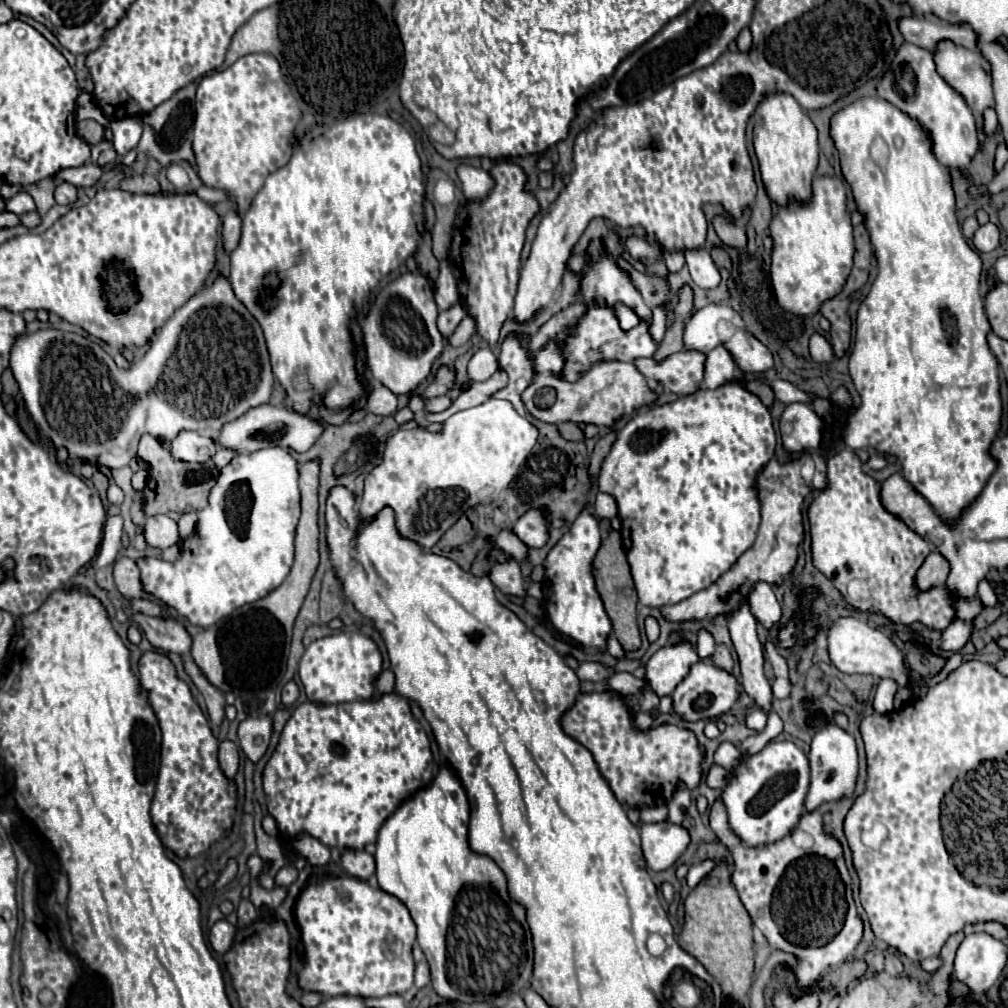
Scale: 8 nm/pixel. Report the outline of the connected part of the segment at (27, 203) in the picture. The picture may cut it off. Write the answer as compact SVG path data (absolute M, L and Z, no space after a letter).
M18 192L14 198L10 198L6 202L6 210L14 212L14 214L24 214L24 212L36 210L36 204L34 204L34 198L28 192Z

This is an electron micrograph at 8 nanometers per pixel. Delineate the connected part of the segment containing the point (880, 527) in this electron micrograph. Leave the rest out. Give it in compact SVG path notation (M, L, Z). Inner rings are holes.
M842 448L828 458L828 488L812 502L808 518L812 562L834 582L850 606L880 614L892 624L920 622L930 630L944 630L956 620L954 592L946 586L922 592L916 584L916 572L930 554L928 540L882 506L878 482L862 472L862 462L852 450Z

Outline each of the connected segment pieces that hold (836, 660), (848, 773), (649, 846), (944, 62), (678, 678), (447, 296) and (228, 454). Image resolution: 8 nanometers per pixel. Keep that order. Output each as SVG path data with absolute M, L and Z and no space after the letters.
M840 616L826 630L826 640L828 640L830 660L840 672L872 674L876 678L894 678L900 686L908 684L908 672L904 670L904 664L902 664L902 652L882 630L868 626L858 618Z
M826 724L816 732L812 738L812 750L808 754L810 758L810 790L805 799L805 810L808 812L816 810L818 806L840 800L844 796L850 796L854 792L856 774L858 774L858 754L856 754L856 742L850 734L846 734L836 724Z
M672 822L642 824L640 832L642 832L642 856L650 872L670 868L690 842L688 832Z
M950 42L938 44L938 52L934 52L934 60L938 64L938 74L956 90L964 96L966 104L974 114L982 114L984 108L994 106L994 96L992 96L992 84L990 84L990 72L986 70L988 64L982 58L978 50L966 50L958 48Z
M682 642L678 646L666 646L660 648L646 664L646 682L650 690L662 698L674 692L674 688L682 682L690 666L698 662L696 650Z
M448 260L440 262L440 276L434 282L434 300L440 310L448 310L454 304L458 304L458 300L460 300L458 286L456 286L456 280L454 280Z
M218 448L216 456L214 456L214 462L216 462L218 468L222 468L222 466L226 466L234 456L236 456L236 450L230 450L230 448Z

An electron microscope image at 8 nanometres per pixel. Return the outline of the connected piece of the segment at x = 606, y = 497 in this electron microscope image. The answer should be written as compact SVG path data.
M598 494L594 502L594 514L598 518L614 518L618 514L618 504L610 494Z

